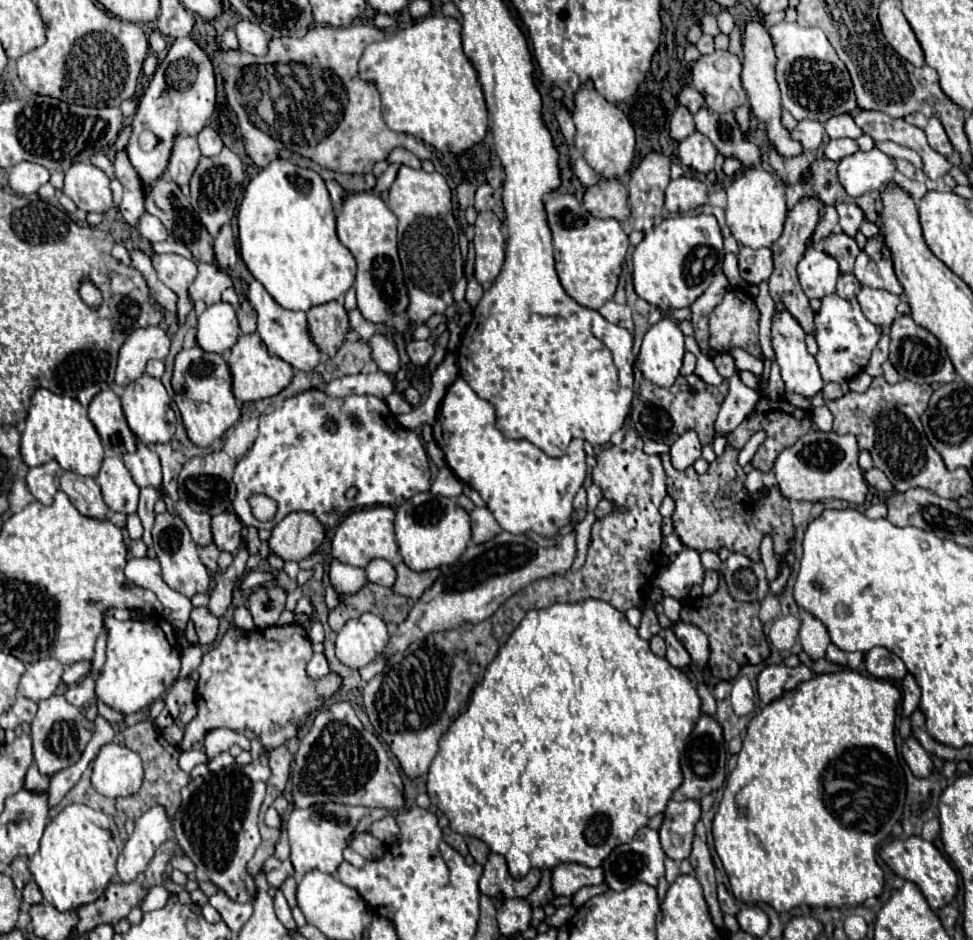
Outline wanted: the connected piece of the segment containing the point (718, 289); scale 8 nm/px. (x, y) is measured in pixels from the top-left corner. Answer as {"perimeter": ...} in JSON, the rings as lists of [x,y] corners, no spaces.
{"perimeter":[[[717,273],[717,277],[713,279],[713,283],[707,287],[707,291],[689,307],[691,309],[691,325],[695,329],[695,341],[701,349],[709,351],[713,357],[717,355],[713,349],[709,349],[709,333],[707,333],[707,321],[711,311],[721,303],[725,291],[729,291],[729,281],[723,273]]]}

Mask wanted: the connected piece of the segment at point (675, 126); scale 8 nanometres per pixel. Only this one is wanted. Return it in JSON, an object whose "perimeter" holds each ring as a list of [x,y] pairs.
{"perimeter":[[[677,107],[671,123],[669,123],[669,135],[675,141],[683,141],[685,137],[689,137],[695,131],[695,123],[693,123],[693,115],[685,109],[685,107]]]}

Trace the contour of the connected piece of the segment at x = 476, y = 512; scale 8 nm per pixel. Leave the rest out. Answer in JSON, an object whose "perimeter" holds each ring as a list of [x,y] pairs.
{"perimeter":[[[475,507],[471,513],[471,527],[475,543],[485,543],[489,541],[489,537],[495,537],[501,531],[499,523],[489,513],[489,509],[479,509],[479,507]]]}

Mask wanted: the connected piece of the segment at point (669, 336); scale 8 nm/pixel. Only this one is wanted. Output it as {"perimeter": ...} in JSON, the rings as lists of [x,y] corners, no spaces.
{"perimeter":[[[661,319],[643,337],[637,365],[647,381],[659,387],[671,387],[683,363],[683,333],[671,319]]]}

